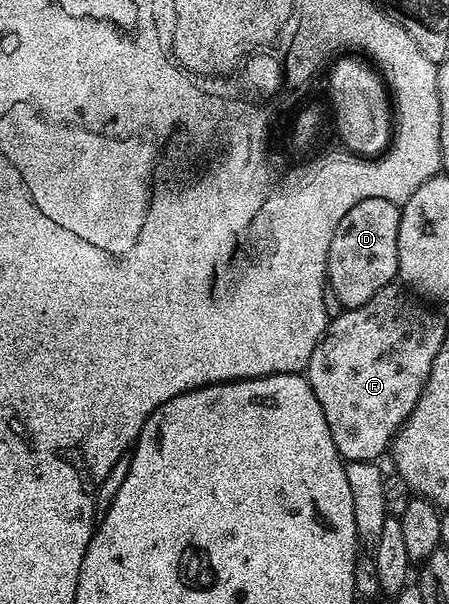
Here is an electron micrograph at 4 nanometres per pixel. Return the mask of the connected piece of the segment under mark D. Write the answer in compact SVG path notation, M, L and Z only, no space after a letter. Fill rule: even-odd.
M366 199L358 203L341 221L327 258L327 282L330 294L343 309L360 307L399 279L399 226L403 212L400 204L384 199Z

